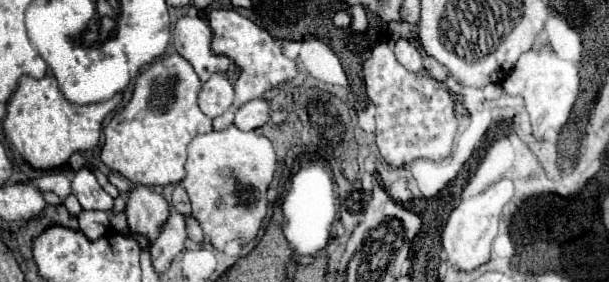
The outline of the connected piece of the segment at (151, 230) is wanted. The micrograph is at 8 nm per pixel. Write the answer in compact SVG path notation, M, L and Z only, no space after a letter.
M139 185L129 195L125 215L129 231L139 233L149 243L153 243L153 239L157 239L161 233L165 219L169 217L169 205L157 189Z

